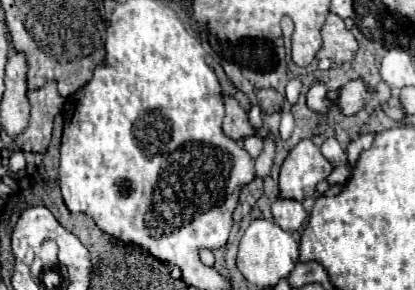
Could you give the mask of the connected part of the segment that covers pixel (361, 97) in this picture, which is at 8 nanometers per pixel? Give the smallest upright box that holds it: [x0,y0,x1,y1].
[336,80,370,114]

